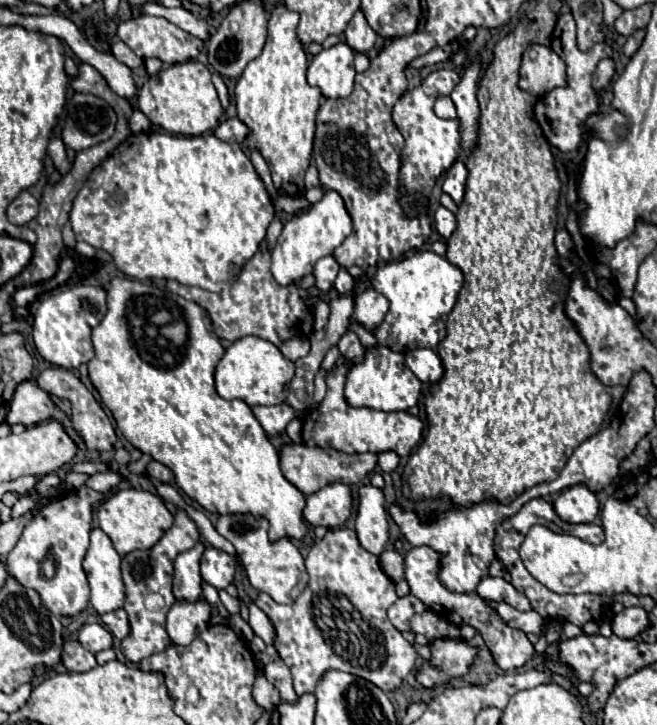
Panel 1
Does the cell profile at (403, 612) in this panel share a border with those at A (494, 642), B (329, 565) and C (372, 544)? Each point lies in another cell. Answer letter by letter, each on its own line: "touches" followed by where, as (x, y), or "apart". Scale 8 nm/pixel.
A: touches (419, 600)
B: touches (391, 622)
C: apart

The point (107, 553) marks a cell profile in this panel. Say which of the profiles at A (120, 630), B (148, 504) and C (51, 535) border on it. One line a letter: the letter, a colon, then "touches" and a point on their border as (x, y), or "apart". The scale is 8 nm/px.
A: touches (109, 611)
B: touches (110, 539)
C: touches (84, 570)

